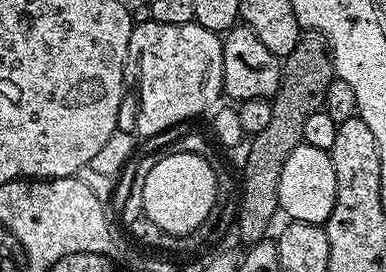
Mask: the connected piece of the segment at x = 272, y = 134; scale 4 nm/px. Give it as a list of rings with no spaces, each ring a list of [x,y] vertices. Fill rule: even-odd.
[[[305,30],[302,37],[297,41],[295,50],[291,51],[282,61],[282,78],[280,79],[280,87],[278,88],[278,92],[275,93],[272,98],[272,120],[268,123],[268,127],[264,127],[264,131],[253,134],[251,141],[254,142],[251,143],[250,150],[246,153],[246,162],[242,165],[242,198],[238,201],[238,237],[243,241],[243,246],[249,247],[254,245],[256,242],[263,240],[263,238],[269,234],[266,232],[269,231],[270,224],[274,221],[274,216],[279,216],[278,192],[280,191],[280,171],[284,171],[284,163],[288,160],[288,155],[292,155],[294,148],[303,144],[302,136],[304,135],[304,122],[308,119],[308,115],[310,113],[316,113],[322,109],[324,95],[328,91],[328,87],[335,80],[336,74],[334,72],[334,58],[330,54],[330,44],[327,41],[327,37],[314,30]]]

